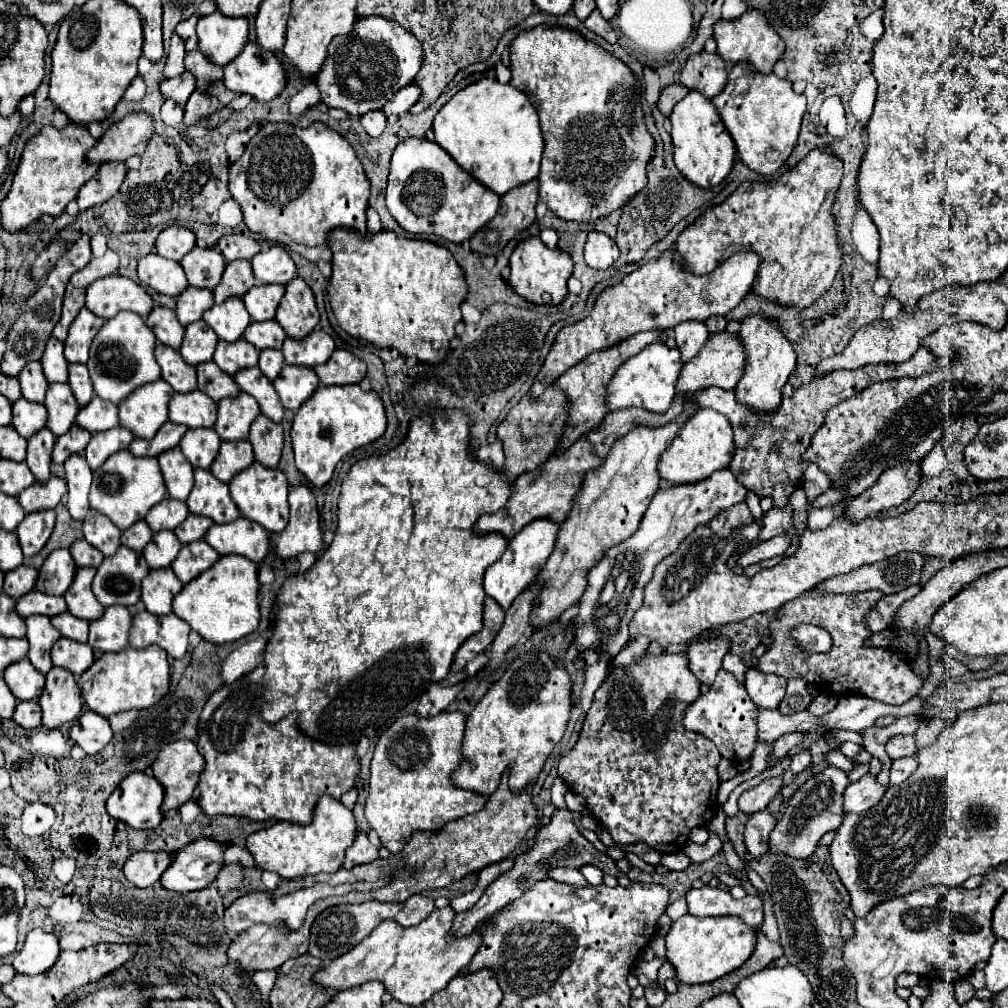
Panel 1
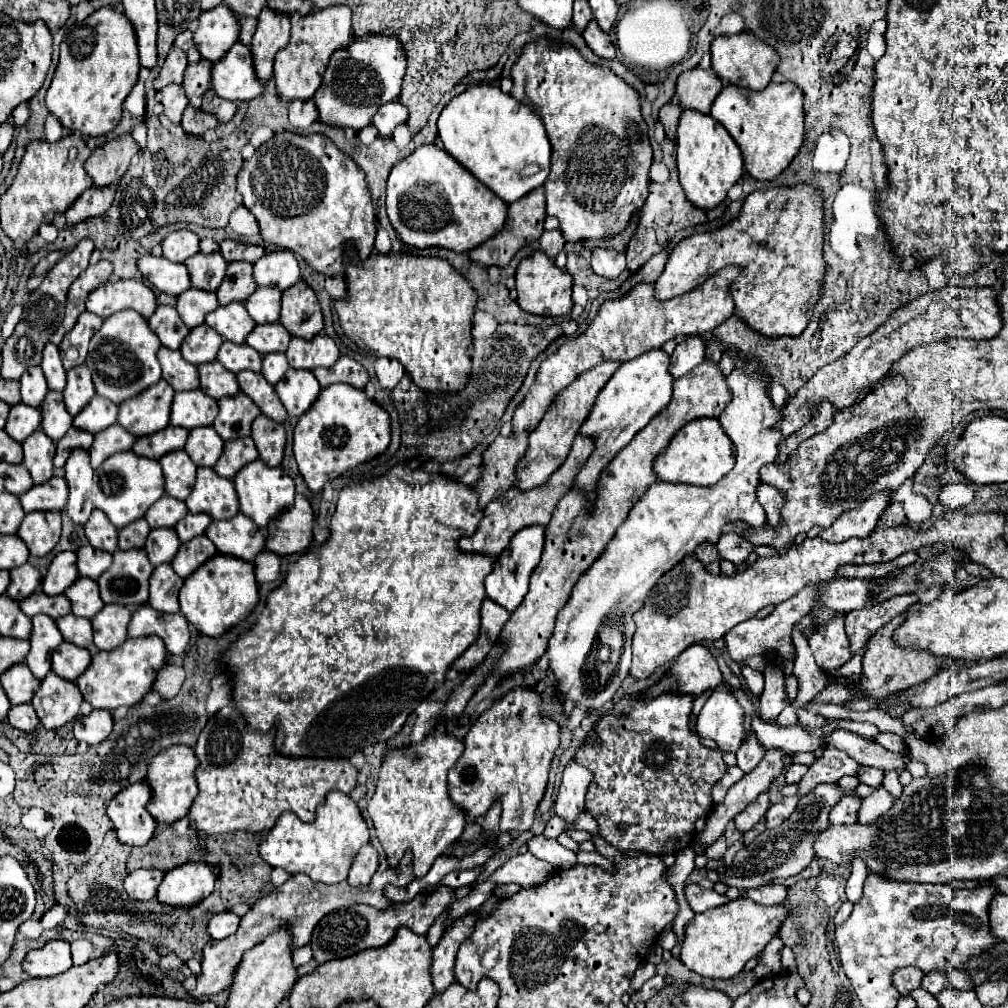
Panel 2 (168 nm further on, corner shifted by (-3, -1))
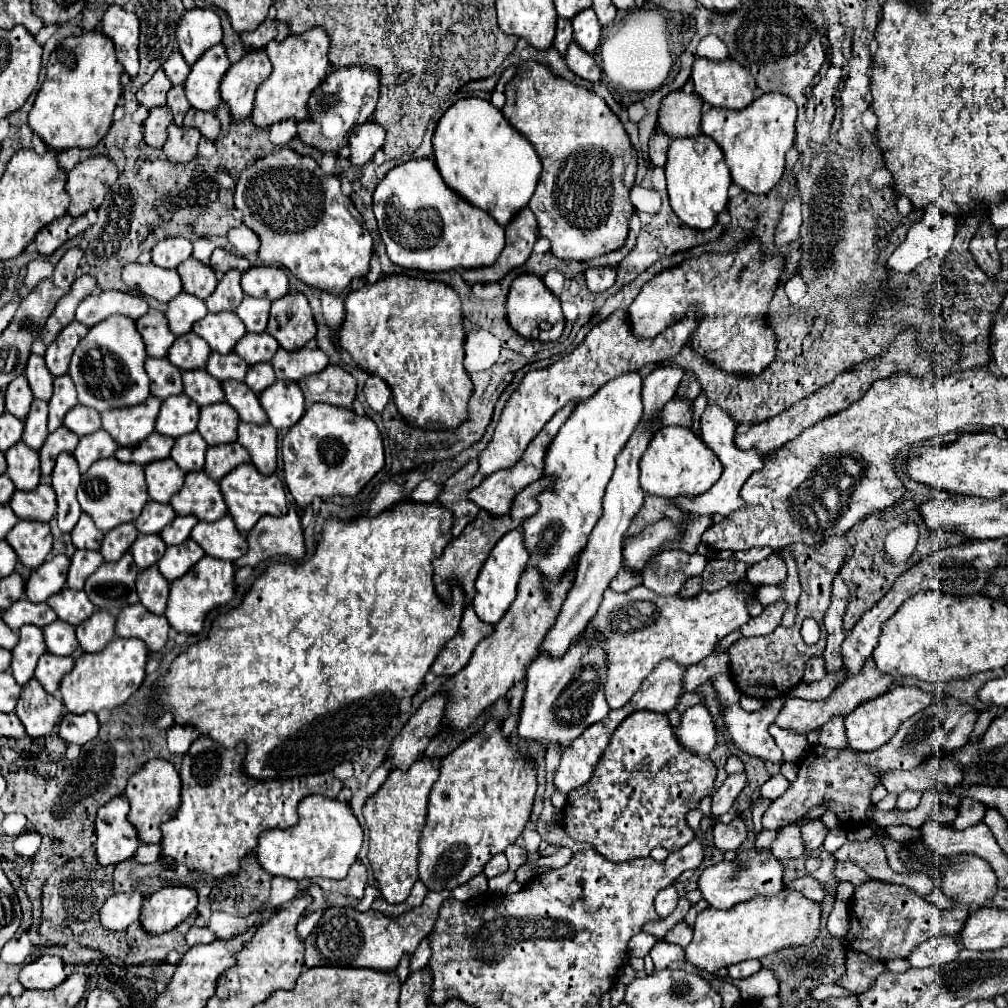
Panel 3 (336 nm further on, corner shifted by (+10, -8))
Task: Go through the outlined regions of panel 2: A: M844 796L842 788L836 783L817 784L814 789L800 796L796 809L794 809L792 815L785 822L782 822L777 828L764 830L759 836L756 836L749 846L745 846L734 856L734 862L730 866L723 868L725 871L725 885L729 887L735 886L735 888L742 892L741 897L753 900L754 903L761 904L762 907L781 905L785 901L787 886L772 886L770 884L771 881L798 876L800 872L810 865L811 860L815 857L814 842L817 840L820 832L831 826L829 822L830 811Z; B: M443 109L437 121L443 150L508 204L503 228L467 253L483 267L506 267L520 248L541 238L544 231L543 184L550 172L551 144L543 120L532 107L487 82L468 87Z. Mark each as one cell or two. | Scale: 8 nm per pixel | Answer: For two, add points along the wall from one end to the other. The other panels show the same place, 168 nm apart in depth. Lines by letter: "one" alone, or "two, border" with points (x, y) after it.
A: two, border (769, 884), (752, 887), (742, 892)
B: two, border (542, 187), (535, 187), (508, 205)

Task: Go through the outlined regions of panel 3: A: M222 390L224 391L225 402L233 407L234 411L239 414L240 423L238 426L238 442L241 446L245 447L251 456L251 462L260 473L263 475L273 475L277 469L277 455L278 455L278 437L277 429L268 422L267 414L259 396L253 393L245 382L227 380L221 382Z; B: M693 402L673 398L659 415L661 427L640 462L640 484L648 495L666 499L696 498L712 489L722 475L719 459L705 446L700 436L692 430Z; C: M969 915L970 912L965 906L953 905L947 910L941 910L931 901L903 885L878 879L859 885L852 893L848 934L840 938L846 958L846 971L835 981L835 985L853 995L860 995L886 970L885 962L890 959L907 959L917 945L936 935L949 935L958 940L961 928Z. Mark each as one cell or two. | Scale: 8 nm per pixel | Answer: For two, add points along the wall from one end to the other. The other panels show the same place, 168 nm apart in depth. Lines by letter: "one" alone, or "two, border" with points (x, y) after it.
A: two, border (240, 422), (253, 422), (257, 424), (268, 422)
B: two, border (661, 426), (680, 425), (690, 428)
C: two, border (844, 952), (847, 949), (856, 949), (884, 962)

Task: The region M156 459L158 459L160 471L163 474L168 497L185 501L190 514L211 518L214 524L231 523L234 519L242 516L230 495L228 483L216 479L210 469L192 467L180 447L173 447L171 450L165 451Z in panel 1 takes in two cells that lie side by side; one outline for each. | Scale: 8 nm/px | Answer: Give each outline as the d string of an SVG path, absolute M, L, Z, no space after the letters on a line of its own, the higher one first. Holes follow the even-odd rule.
M173 447L156 457L168 492L168 497L186 501L193 489L194 467L187 462L180 447Z
M194 468L193 475L193 489L185 501L190 514L211 518L214 524L231 523L234 519L242 516L230 495L228 483L223 483L220 479L216 479L210 469Z

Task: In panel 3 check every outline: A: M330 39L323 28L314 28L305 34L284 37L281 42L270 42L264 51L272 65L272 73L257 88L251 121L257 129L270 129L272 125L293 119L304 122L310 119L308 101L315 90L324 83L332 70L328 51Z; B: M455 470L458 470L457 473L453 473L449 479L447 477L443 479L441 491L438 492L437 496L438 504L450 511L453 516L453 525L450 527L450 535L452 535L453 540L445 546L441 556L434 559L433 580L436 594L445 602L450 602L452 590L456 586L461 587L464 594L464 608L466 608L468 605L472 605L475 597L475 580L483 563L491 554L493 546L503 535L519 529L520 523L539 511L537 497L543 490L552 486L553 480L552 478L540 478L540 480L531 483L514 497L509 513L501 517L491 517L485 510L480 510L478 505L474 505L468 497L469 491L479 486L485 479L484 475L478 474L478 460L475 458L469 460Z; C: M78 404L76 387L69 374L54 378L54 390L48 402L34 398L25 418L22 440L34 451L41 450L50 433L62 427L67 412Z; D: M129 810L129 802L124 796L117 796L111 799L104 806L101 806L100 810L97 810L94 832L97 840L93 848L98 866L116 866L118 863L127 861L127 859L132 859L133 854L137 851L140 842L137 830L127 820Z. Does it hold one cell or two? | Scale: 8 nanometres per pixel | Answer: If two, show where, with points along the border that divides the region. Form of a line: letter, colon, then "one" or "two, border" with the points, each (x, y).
A: one
B: two, border (480, 510), (473, 520), (453, 538)
C: two, border (48, 402), (47, 430), (49, 433)
D: one

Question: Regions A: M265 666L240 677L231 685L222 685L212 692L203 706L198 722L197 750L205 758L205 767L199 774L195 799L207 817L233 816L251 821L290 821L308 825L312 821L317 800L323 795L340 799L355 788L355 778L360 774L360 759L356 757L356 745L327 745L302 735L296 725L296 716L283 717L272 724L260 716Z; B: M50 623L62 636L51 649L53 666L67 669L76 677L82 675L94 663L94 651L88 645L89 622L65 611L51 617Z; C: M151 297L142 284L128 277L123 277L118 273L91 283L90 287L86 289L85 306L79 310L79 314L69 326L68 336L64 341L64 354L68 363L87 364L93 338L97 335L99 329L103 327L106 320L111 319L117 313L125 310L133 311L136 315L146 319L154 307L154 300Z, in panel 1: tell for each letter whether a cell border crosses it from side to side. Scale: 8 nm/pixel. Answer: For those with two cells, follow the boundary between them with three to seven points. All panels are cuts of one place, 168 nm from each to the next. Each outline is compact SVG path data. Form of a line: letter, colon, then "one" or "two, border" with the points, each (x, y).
A: one
B: two, border (62, 636), (75, 640), (87, 643)
C: two, border (84, 307), (95, 314), (106, 319)

